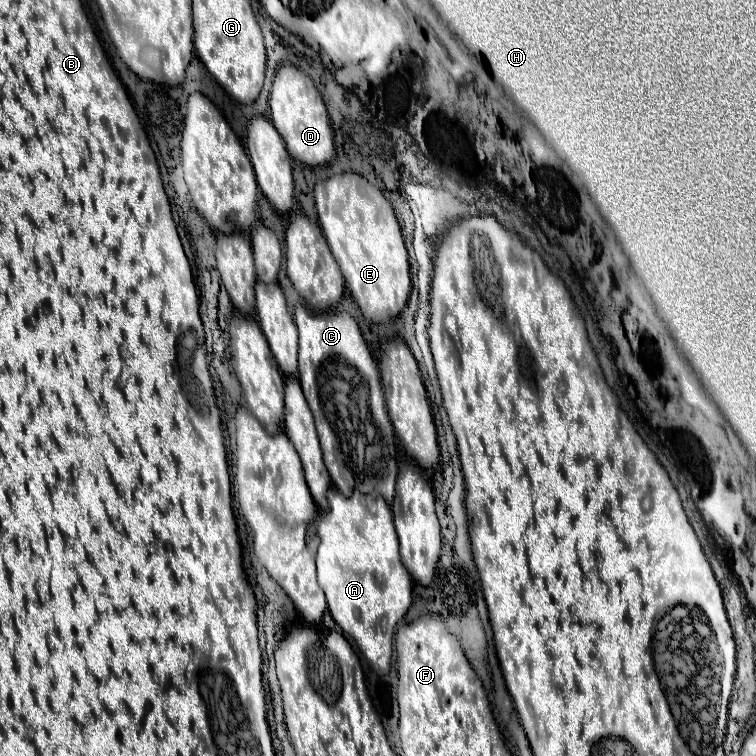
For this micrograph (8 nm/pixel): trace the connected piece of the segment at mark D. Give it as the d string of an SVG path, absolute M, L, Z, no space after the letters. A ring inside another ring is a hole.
M292 64L280 66L276 70L276 80L272 84L268 104L270 104L270 120L284 138L288 154L294 160L300 160L302 164L308 166L324 166L332 160L334 136L332 136L328 110L308 74L304 74Z

